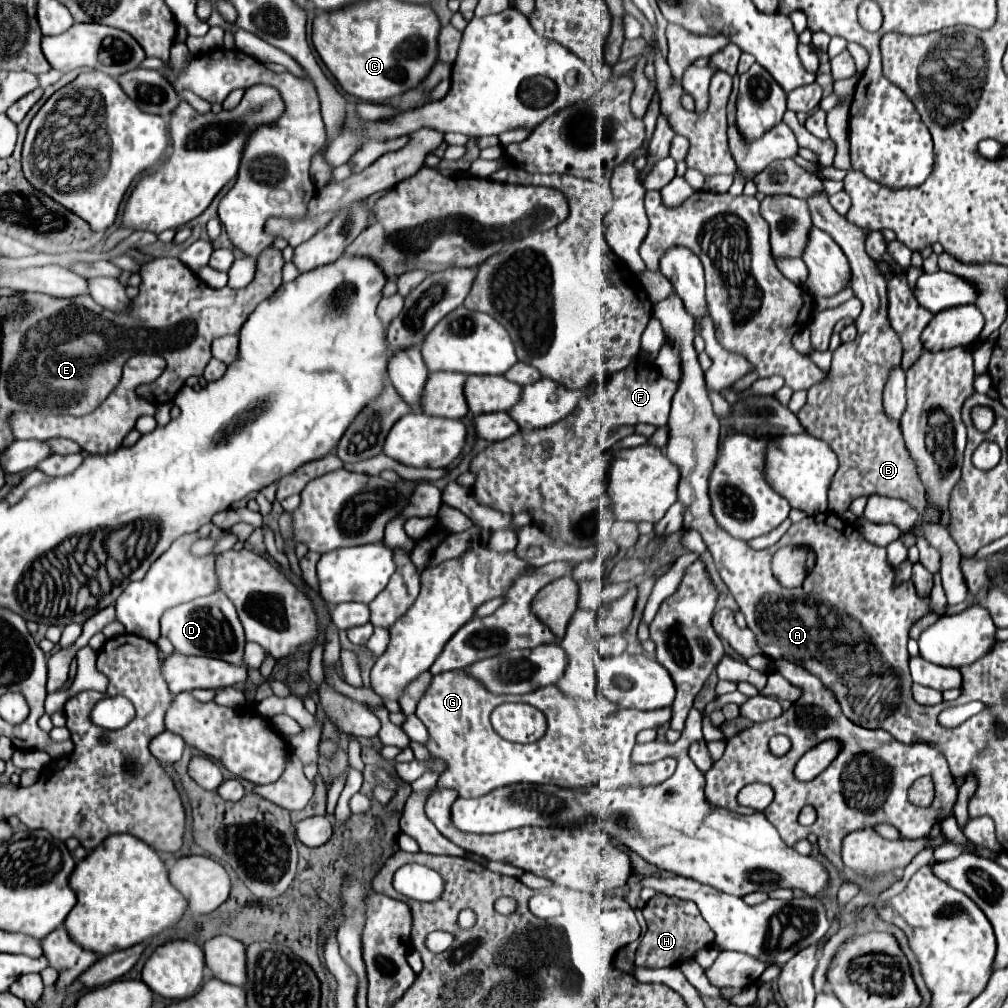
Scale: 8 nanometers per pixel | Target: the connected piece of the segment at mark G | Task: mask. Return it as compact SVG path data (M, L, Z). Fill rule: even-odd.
M450 670L442 672L432 678L432 684L424 698L420 700L416 708L416 716L424 722L424 726L430 732L430 740L426 742L426 748L432 756L438 756L446 760L448 768L440 776L436 788L456 788L462 798L476 798L490 794L496 788L512 786L512 784L554 784L562 788L590 788L592 784L598 784L600 780L608 780L608 772L614 774L616 786L654 786L664 780L668 780L676 770L676 760L666 758L658 760L654 764L634 764L630 760L630 750L620 748L620 744L632 746L636 742L636 734L640 730L652 728L658 730L672 718L672 708L662 710L618 710L618 714L606 720L600 720L598 724L588 722L588 730L580 720L580 702L566 698L558 686L546 686L538 688L530 694L512 696L512 694L492 694L478 682L476 678L468 676L462 670ZM504 702L526 702L536 706L540 712L544 712L548 720L548 734L544 734L534 744L514 744L504 738L500 738L492 724L490 724L490 712ZM588 738L592 740L592 748L620 748L620 762L614 762L614 768L608 768L608 762L600 758L600 754L592 752L588 748Z

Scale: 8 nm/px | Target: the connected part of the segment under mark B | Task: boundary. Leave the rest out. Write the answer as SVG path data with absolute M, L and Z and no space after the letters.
M824 190L806 198L806 204L810 206L814 226L828 232L846 254L852 268L850 286L864 306L860 316L856 318L858 338L854 342L840 344L834 350L828 378L808 390L808 400L798 412L802 426L814 438L828 442L840 462L838 472L834 474L830 484L828 510L832 514L842 516L848 510L850 502L858 496L880 494L908 502L914 510L918 510L924 522L936 524L938 510L930 510L926 488L918 478L918 466L914 466L914 460L906 450L900 424L890 422L882 406L882 390L888 372L898 366L902 358L902 344L898 342L898 334L890 330L890 322L886 318L886 280L878 272L874 260L864 250L864 240L870 230L862 230L850 224L844 216L840 216L828 202L828 194Z

